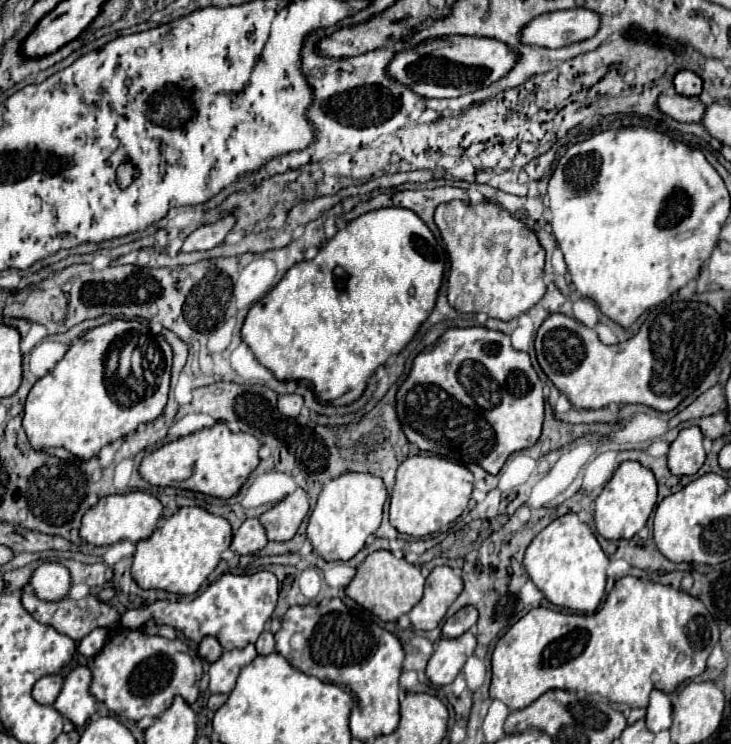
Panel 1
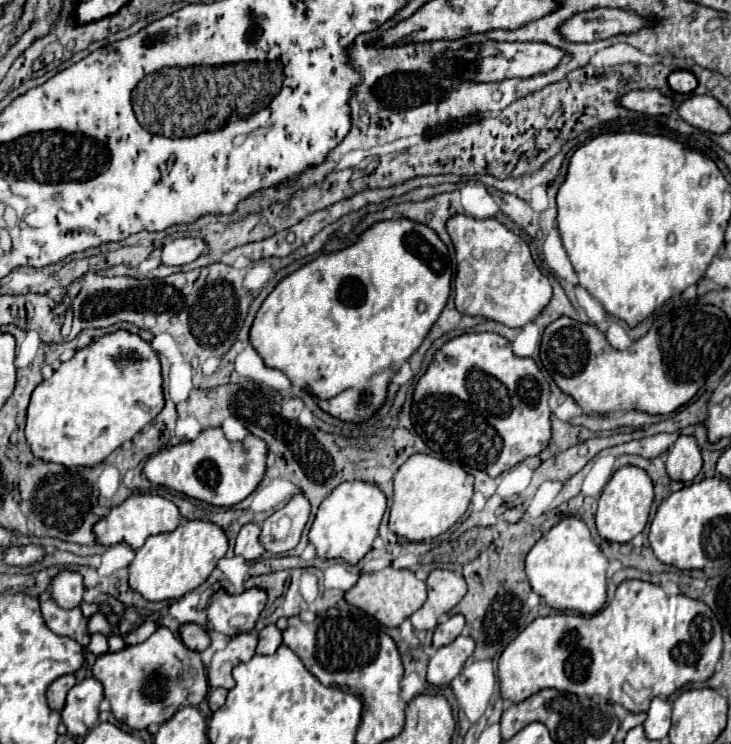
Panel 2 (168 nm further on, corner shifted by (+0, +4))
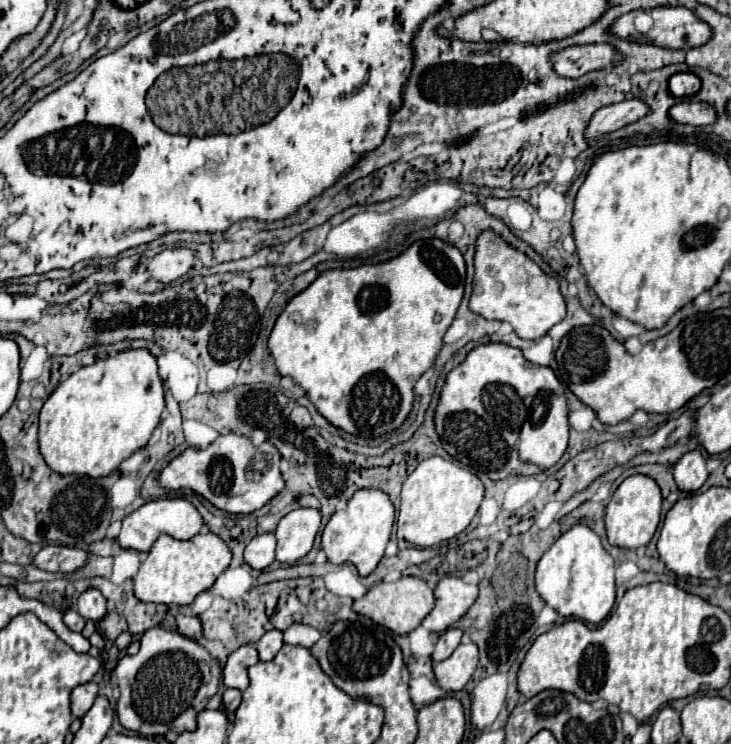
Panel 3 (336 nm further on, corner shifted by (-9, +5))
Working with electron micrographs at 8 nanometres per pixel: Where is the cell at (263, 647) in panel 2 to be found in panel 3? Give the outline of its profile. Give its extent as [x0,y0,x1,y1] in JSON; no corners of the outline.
[256,630,284,662]

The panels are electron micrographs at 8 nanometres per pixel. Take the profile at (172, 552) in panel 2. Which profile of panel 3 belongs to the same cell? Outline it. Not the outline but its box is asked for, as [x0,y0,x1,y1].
[134,532,232,604]

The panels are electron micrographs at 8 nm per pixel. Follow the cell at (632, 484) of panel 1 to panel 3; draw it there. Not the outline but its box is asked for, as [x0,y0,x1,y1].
[606,474,662,550]

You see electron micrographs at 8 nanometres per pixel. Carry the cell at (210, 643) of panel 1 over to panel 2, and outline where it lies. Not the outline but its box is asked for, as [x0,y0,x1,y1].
[179,623,211,651]

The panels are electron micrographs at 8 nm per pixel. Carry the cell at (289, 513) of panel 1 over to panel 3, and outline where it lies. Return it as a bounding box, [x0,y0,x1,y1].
[276,508,320,564]

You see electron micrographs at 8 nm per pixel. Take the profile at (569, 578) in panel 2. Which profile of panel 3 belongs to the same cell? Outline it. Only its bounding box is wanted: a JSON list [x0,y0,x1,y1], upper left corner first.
[536,524,616,624]

